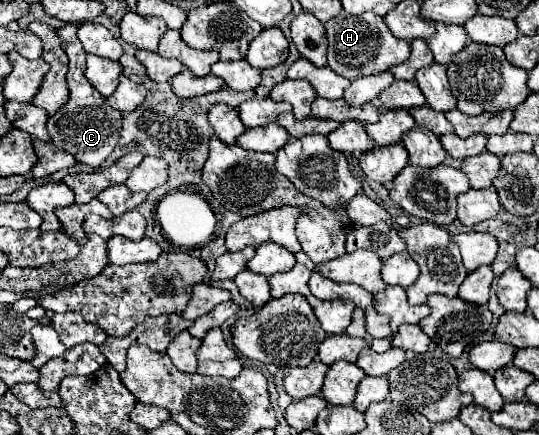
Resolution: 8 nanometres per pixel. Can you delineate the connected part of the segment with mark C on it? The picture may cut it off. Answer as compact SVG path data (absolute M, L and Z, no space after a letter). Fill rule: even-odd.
M66 24L62 28L56 30L68 58L68 90L70 90L70 98L68 102L54 114L48 118L46 122L46 130L52 138L52 142L56 146L60 146L62 150L70 152L78 162L88 164L92 168L98 168L114 150L118 138L120 138L120 130L122 130L122 114L118 110L112 110L112 106L106 104L106 98L92 88L92 84L86 80L84 76L84 62L86 62L86 52L80 46L80 40L76 38L76 26L74 24Z

